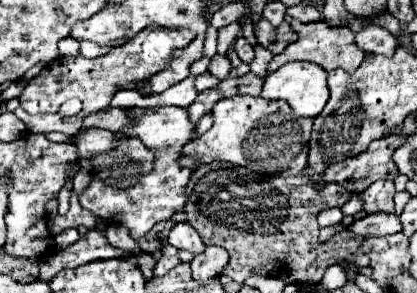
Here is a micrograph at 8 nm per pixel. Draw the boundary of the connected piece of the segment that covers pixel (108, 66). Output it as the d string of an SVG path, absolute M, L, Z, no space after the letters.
M156 26L156 28L144 28L126 44L114 46L110 48L108 54L92 60L80 54L68 58L56 58L54 62L46 64L36 78L28 82L28 86L20 94L20 104L28 114L40 114L40 112L58 112L66 100L78 98L82 102L82 110L76 116L64 118L66 122L78 122L92 112L106 110L110 106L112 96L118 90L138 90L140 82L150 80L154 74L170 66L174 50L184 50L192 40L194 32L190 30L168 30Z

